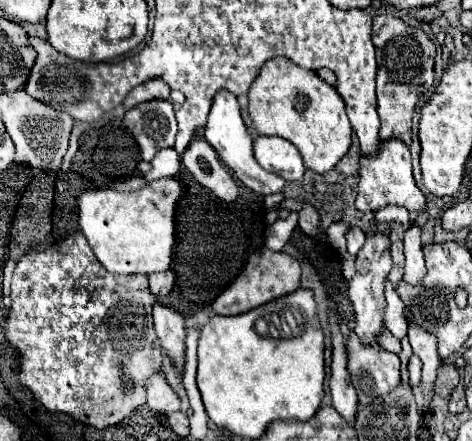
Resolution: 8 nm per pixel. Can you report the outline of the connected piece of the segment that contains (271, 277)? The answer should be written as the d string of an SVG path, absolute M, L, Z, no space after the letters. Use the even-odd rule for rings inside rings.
M266 247L248 255L244 270L234 278L234 282L212 302L214 310L220 310L220 316L244 314L260 304L266 304L282 294L294 292L300 286L300 264L296 258L284 252L275 252Z

